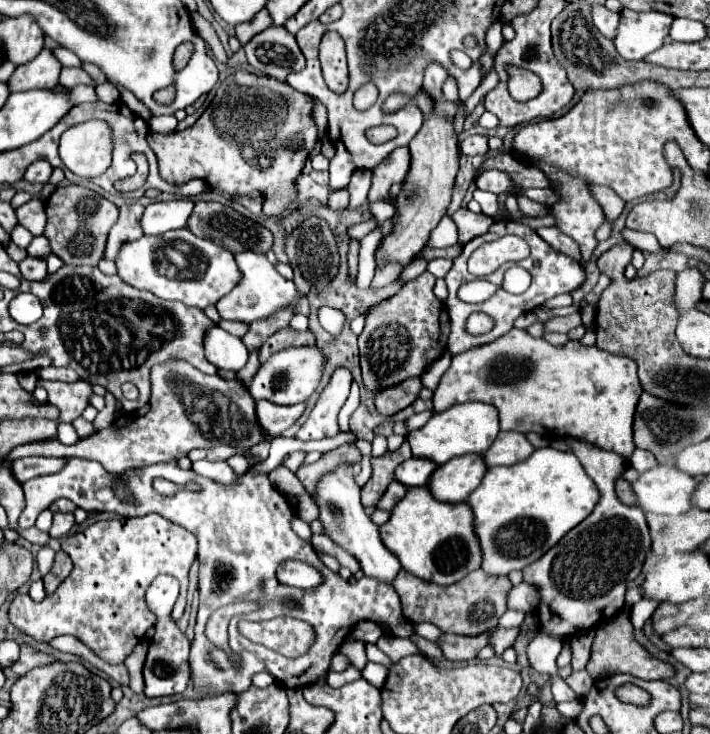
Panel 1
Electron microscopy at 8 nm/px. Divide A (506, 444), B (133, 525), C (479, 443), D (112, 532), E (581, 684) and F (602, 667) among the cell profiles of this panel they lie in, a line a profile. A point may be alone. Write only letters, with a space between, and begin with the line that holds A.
A
B D
C
E
F

